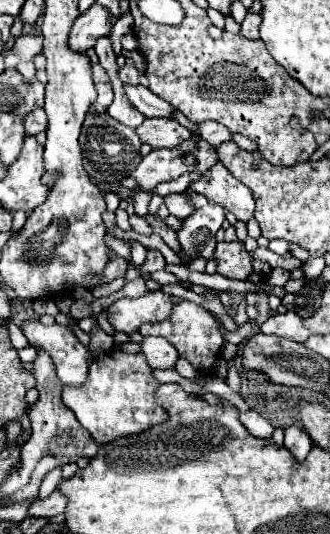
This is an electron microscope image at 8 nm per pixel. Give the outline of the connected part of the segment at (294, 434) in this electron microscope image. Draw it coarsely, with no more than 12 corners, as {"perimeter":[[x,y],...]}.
{"perimeter":[[293,424],[285,430],[285,448],[303,462],[313,442]]}

